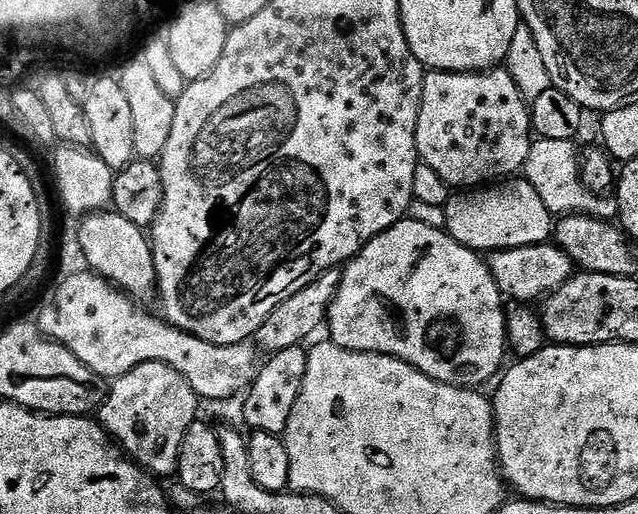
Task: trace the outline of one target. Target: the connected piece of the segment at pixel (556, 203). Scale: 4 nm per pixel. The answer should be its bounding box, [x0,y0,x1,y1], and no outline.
[523,139,618,221]

